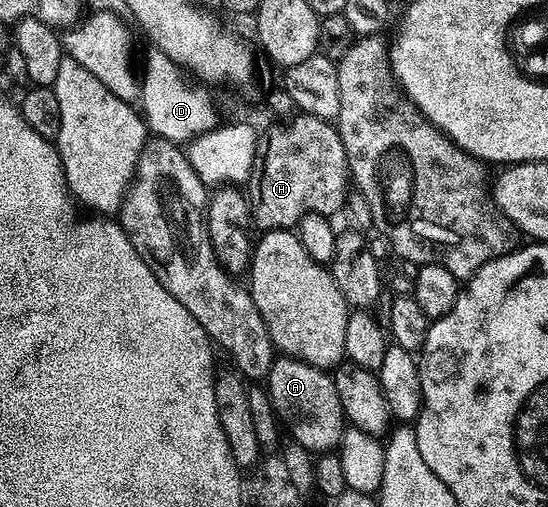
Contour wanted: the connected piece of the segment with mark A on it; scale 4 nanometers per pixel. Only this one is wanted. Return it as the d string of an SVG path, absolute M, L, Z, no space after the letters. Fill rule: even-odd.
M289 357L275 358L270 367L270 374L264 380L264 386L270 390L270 403L274 406L274 411L283 419L290 423L289 434L299 442L304 449L311 453L330 453L342 442L342 432L347 430L346 414L342 411L340 397L336 393L336 385L333 378L323 368L313 367L299 359Z

